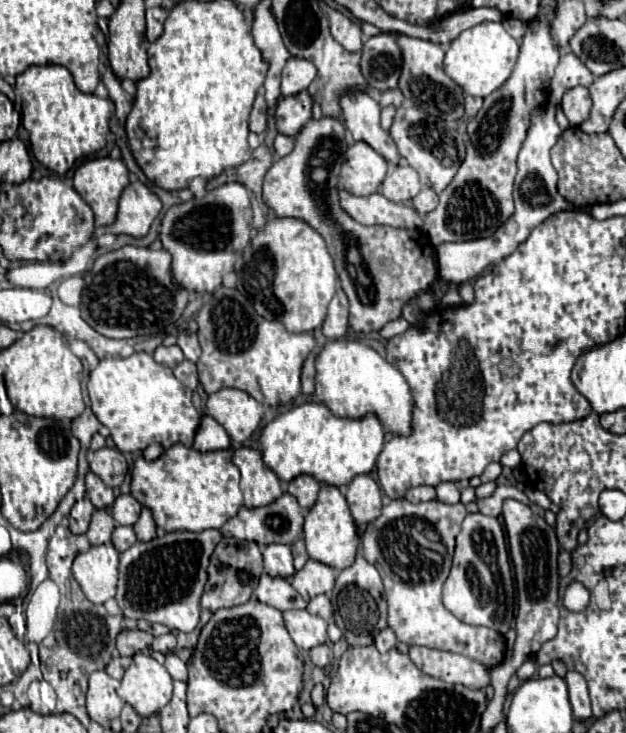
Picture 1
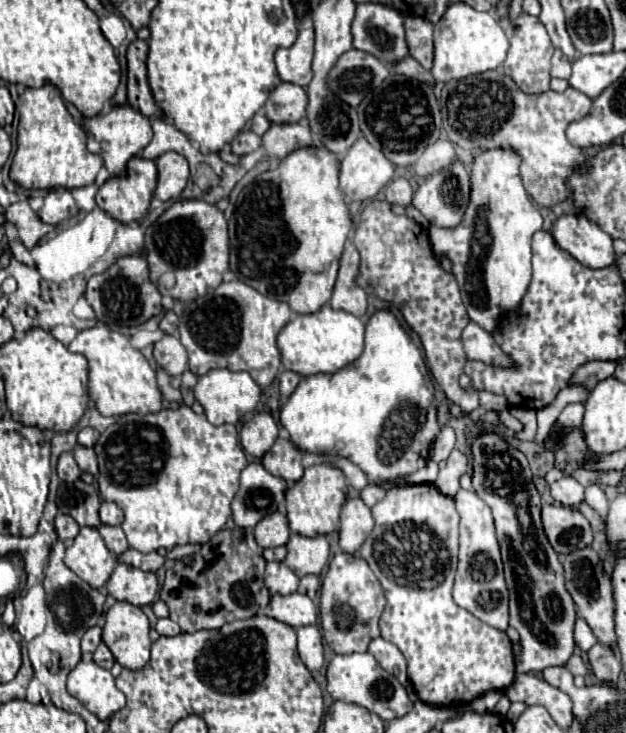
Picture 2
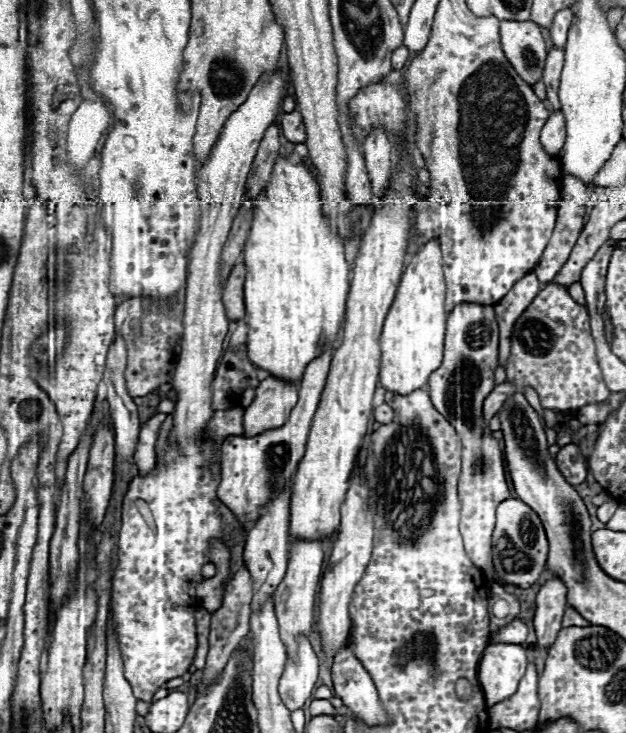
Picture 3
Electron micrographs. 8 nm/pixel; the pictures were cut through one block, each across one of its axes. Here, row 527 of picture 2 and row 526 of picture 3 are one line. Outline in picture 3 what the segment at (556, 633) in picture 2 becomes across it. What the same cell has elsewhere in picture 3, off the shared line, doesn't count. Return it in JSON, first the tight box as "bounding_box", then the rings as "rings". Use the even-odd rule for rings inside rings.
{"bounding_box":[492,498,548,588],"rings":[[[518,498],[504,500],[496,510],[496,528],[492,534],[492,568],[498,576],[498,582],[512,584],[518,588],[530,588],[542,570],[546,568],[548,542],[540,518]]]}

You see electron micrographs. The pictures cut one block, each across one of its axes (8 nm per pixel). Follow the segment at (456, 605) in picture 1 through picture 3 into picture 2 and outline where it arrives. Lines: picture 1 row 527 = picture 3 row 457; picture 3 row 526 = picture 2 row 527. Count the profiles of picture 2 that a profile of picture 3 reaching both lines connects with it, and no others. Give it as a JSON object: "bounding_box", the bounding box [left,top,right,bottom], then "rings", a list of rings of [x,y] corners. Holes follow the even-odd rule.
{"bounding_box":[454,488,508,628],"rings":[[[460,488],[454,496],[456,510],[460,514],[460,554],[454,582],[454,602],[472,612],[478,620],[498,628],[508,628],[508,588],[504,582],[500,548],[494,534],[494,520],[490,508],[478,500],[476,492]]]}

